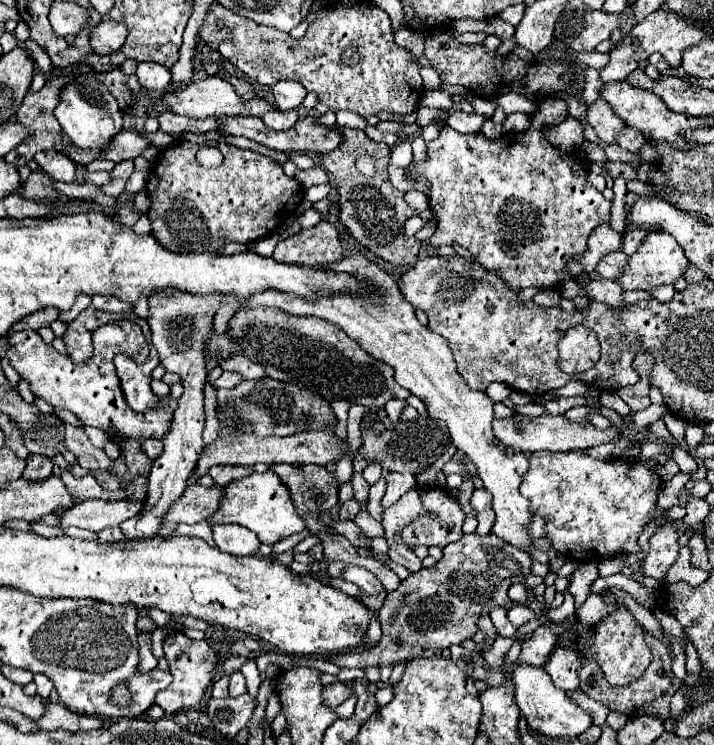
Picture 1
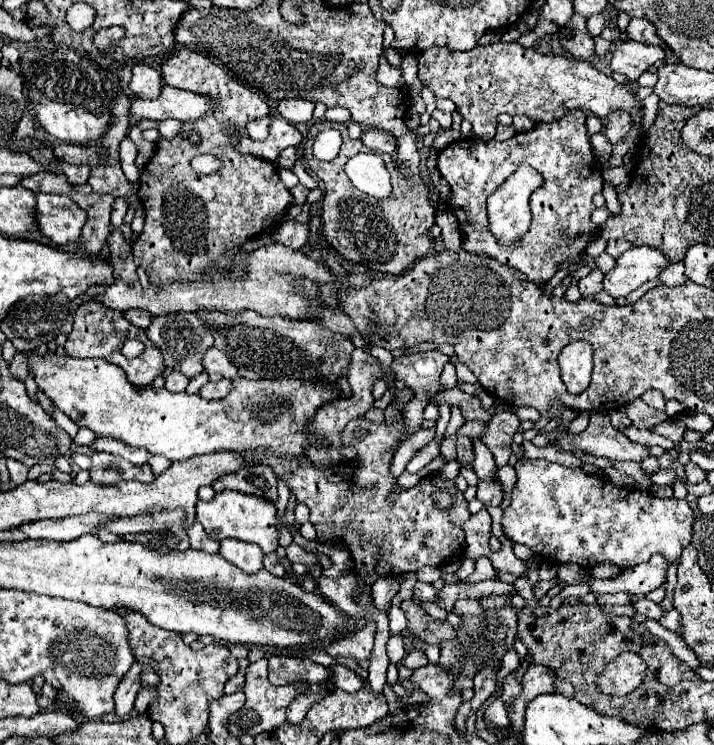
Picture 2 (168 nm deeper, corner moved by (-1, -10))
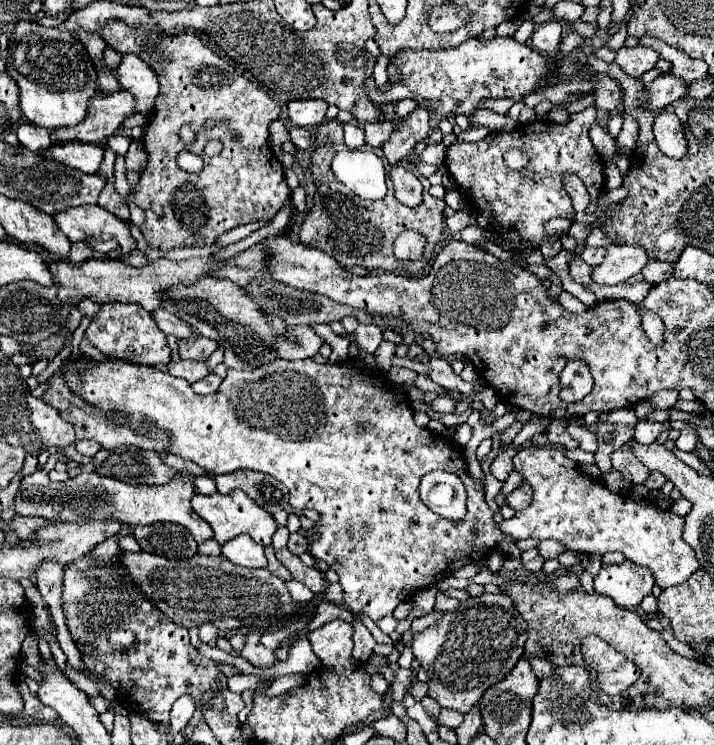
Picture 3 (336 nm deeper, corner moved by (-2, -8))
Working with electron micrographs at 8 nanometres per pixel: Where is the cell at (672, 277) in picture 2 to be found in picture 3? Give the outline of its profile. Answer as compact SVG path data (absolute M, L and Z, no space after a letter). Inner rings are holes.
M650 260L648 266L644 266L642 274L644 274L646 282L650 282L650 284L660 284L660 282L664 282L668 278L674 278L672 264L668 264L668 262L656 262L656 260Z

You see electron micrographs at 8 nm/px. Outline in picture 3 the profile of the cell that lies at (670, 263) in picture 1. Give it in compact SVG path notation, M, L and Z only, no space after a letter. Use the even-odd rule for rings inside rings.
M624 244L624 246L608 246L606 260L594 268L592 280L596 284L620 284L626 282L628 278L636 276L646 264L648 264L648 254L640 246Z

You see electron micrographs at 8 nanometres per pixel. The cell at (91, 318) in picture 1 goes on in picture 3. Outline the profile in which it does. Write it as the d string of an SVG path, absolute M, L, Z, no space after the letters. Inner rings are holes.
M124 302L100 304L98 314L92 318L90 326L84 332L84 338L102 354L126 360L130 364L158 366L170 362L170 348L166 336L156 326L152 316L136 304L124 304Z

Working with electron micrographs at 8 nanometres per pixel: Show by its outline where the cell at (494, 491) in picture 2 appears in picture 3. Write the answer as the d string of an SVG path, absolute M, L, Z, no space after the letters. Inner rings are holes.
M508 446L502 454L498 454L498 456L494 458L494 462L490 464L490 474L492 474L496 480L506 482L508 474L514 470L514 466L512 466L512 458L514 458L516 452L518 452L518 450L514 450L512 446Z

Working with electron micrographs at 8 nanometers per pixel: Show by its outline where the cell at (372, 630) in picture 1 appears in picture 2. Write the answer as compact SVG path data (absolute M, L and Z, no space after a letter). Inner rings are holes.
M391 576L379 578L372 586L372 598L375 606L380 610L387 610L391 606L392 598L399 592L400 584Z

